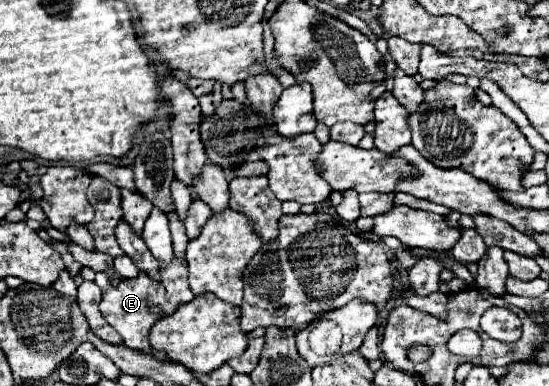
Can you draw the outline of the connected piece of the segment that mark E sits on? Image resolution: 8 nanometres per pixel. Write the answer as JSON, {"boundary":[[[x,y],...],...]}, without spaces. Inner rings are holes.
{"boundary":[[[174,257],[170,265],[160,265],[160,281],[154,281],[152,277],[146,277],[142,271],[138,273],[138,277],[134,279],[122,279],[116,287],[110,285],[104,293],[102,289],[102,303],[100,303],[100,311],[104,315],[104,319],[120,333],[122,341],[126,347],[130,349],[140,349],[144,353],[150,353],[150,355],[164,355],[164,353],[158,353],[150,347],[148,343],[148,331],[150,327],[164,315],[170,315],[176,311],[176,307],[180,303],[186,303],[186,301],[192,301],[194,293],[188,285],[188,269],[186,269],[186,261],[184,259],[178,259]],[[152,307],[160,307],[162,313],[156,315],[152,313]]]}

